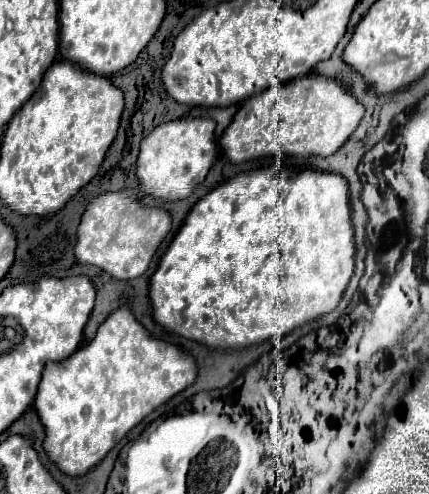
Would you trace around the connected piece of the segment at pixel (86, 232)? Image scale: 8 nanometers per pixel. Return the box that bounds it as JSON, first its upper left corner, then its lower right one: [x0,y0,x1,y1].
[74,191,172,279]

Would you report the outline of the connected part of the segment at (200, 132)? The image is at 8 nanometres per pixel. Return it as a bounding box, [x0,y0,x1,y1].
[136,117,218,201]

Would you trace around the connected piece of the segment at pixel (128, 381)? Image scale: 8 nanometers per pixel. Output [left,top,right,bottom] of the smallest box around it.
[34,307,196,475]

